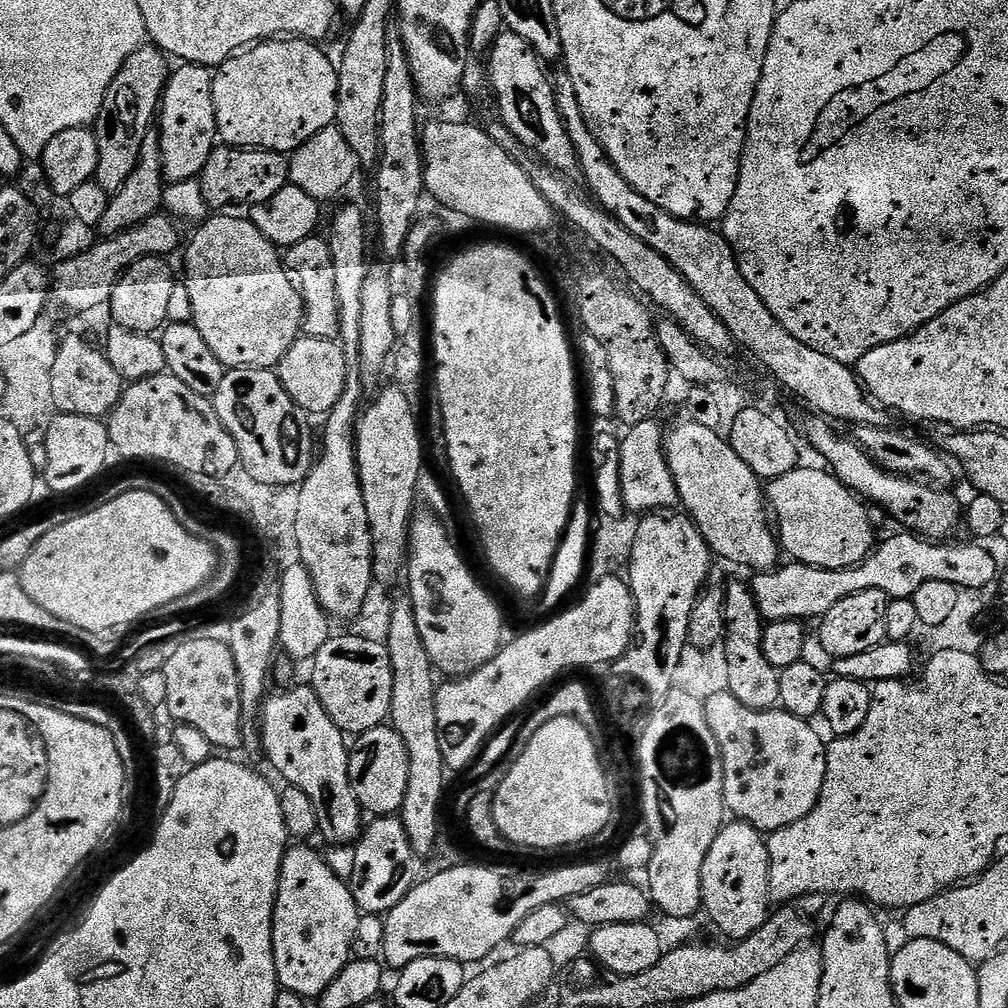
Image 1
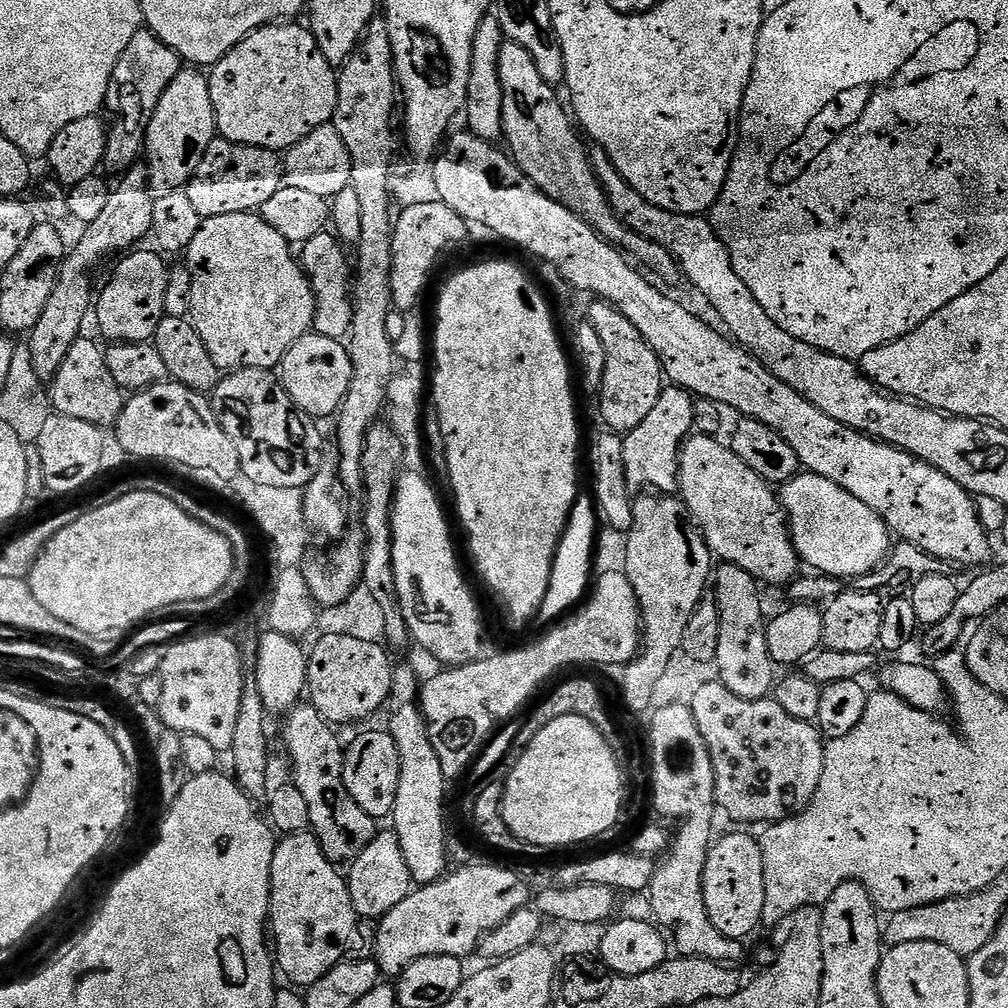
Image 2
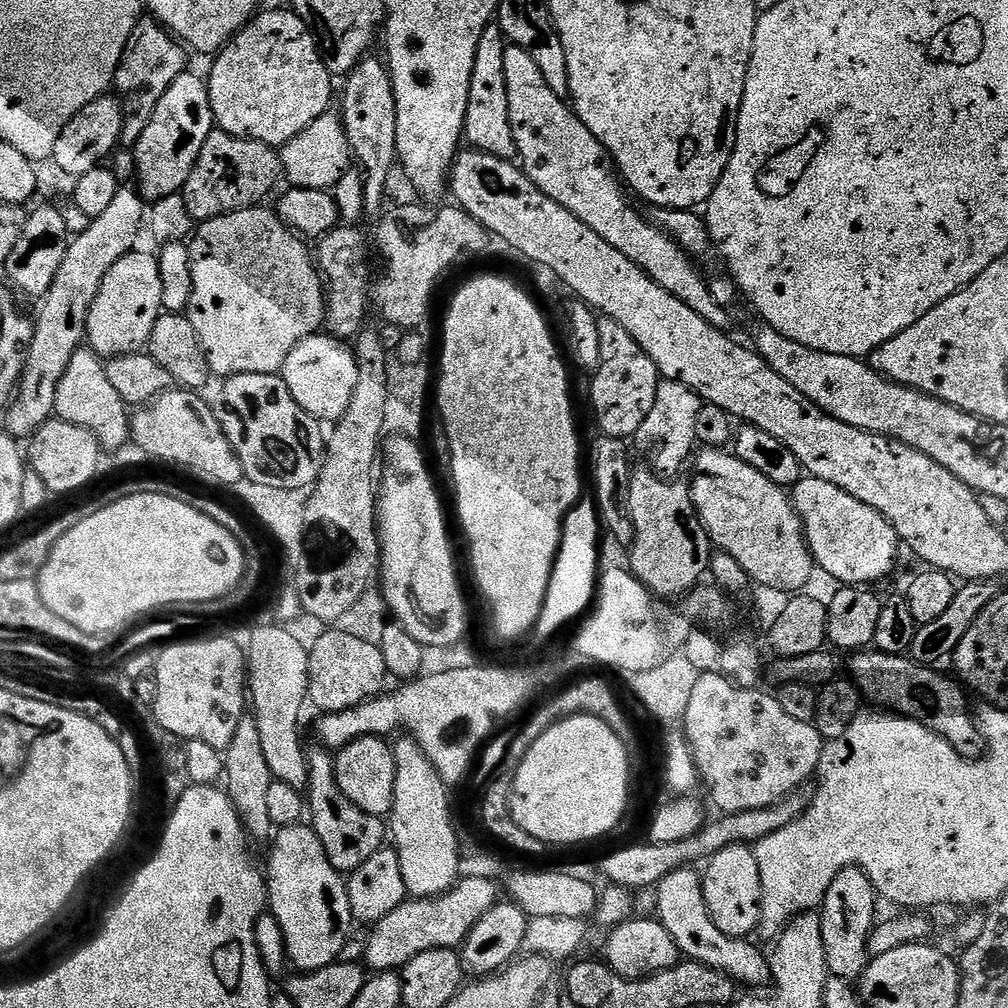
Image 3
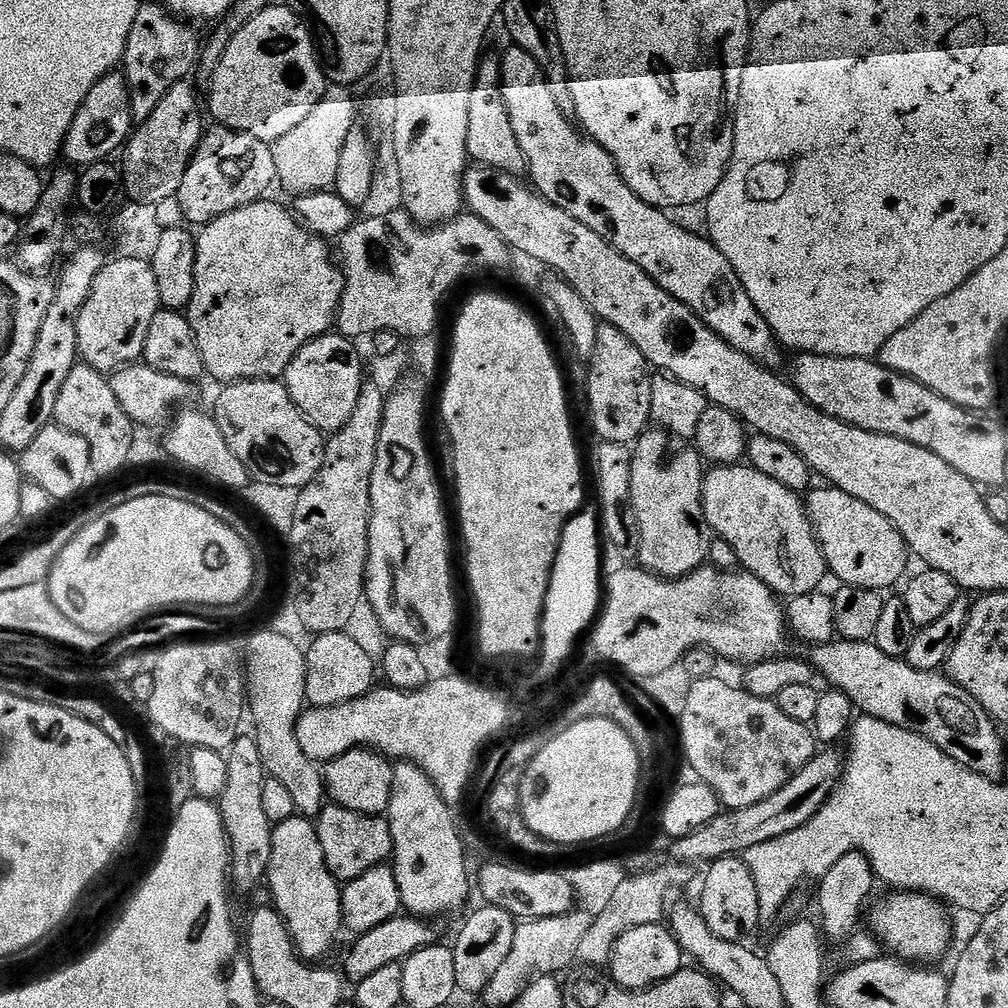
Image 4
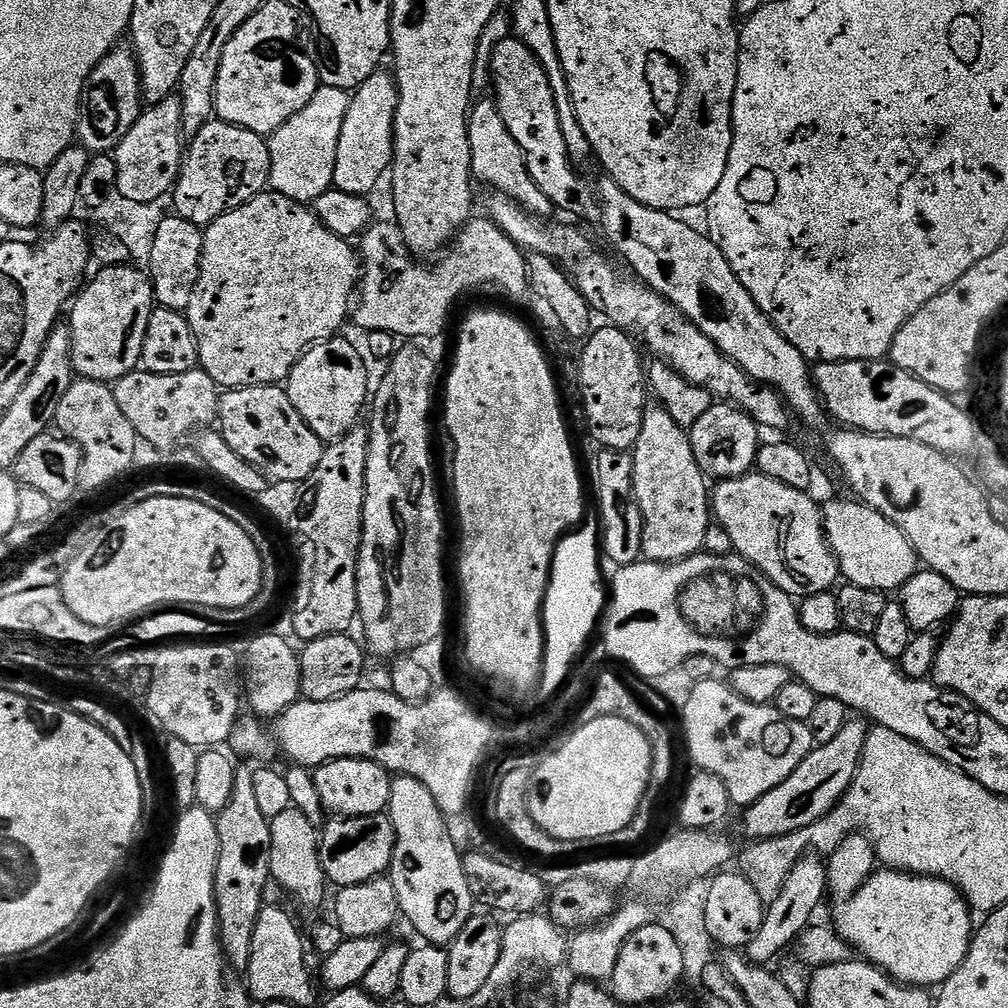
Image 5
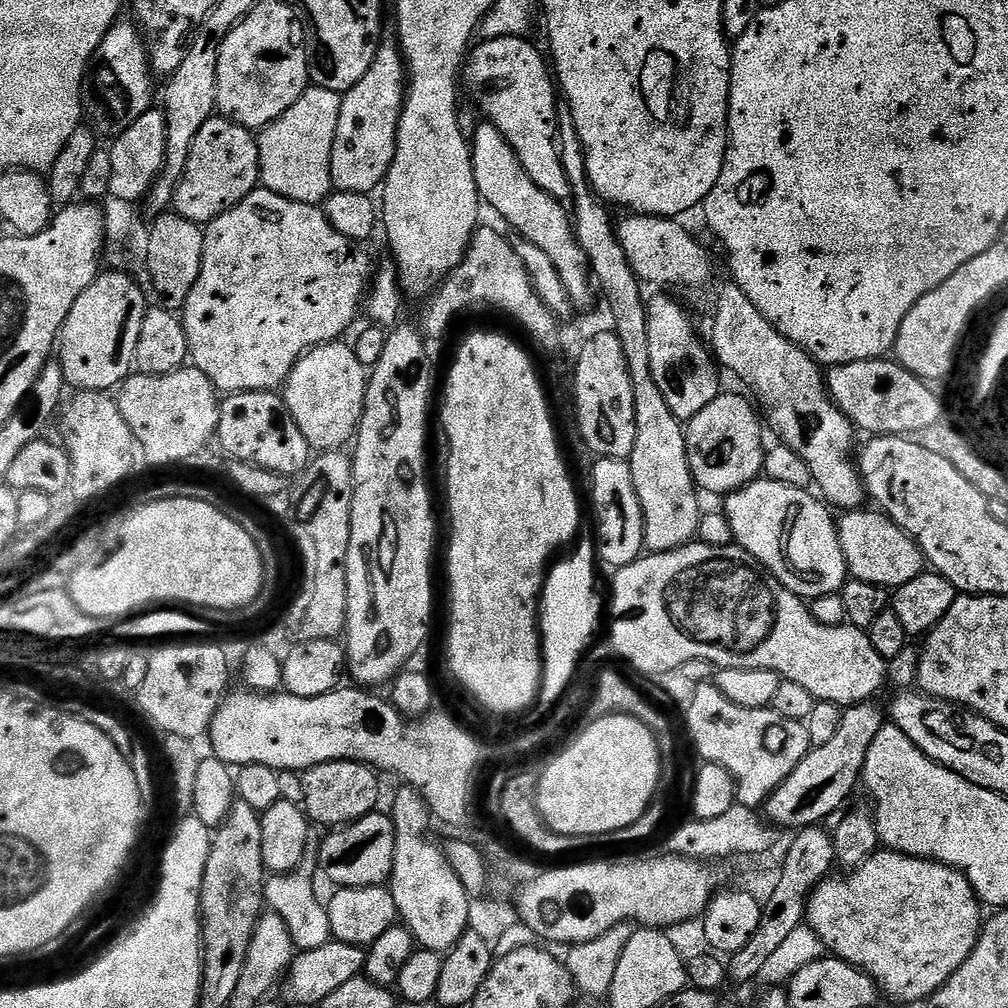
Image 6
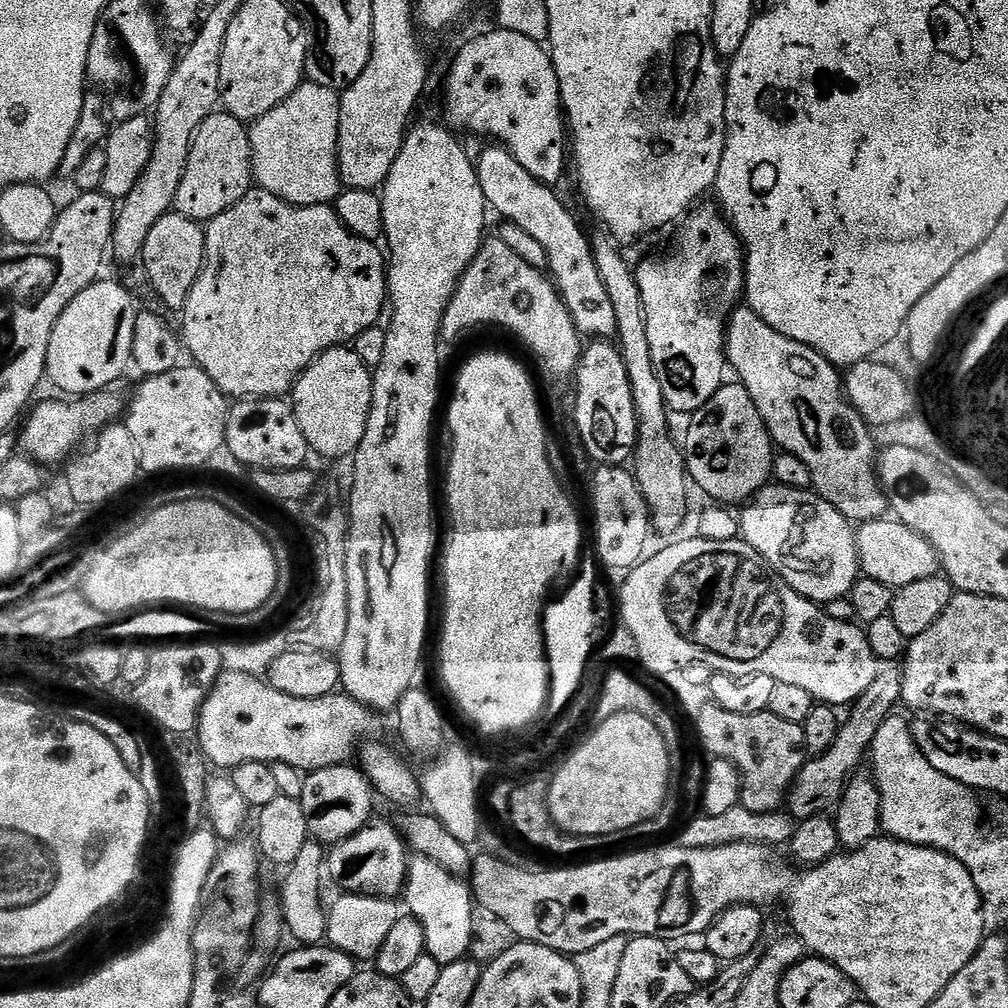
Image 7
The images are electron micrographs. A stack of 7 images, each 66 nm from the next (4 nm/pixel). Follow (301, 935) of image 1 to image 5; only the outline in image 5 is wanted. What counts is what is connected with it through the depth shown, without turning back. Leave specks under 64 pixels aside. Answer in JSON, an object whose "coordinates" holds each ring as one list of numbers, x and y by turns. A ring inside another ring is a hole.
{"coordinates":[[287,808,278,814,278,818,270,821,270,870,271,879,293,896,300,904,308,908,316,908,324,900,326,881,320,865,320,841,318,828,306,818,306,814,297,808]]}

